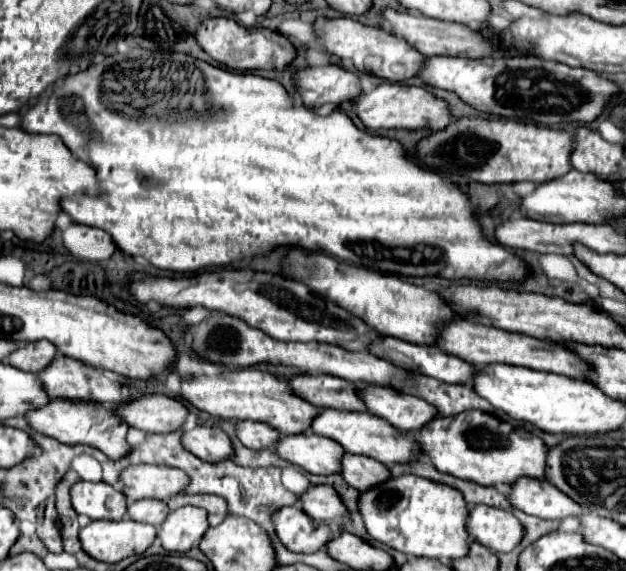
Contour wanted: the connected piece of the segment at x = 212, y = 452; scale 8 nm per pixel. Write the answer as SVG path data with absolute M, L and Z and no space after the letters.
M197 425L191 431L183 431L181 443L193 455L201 457L203 461L213 461L213 463L227 459L233 453L229 437L219 427Z

